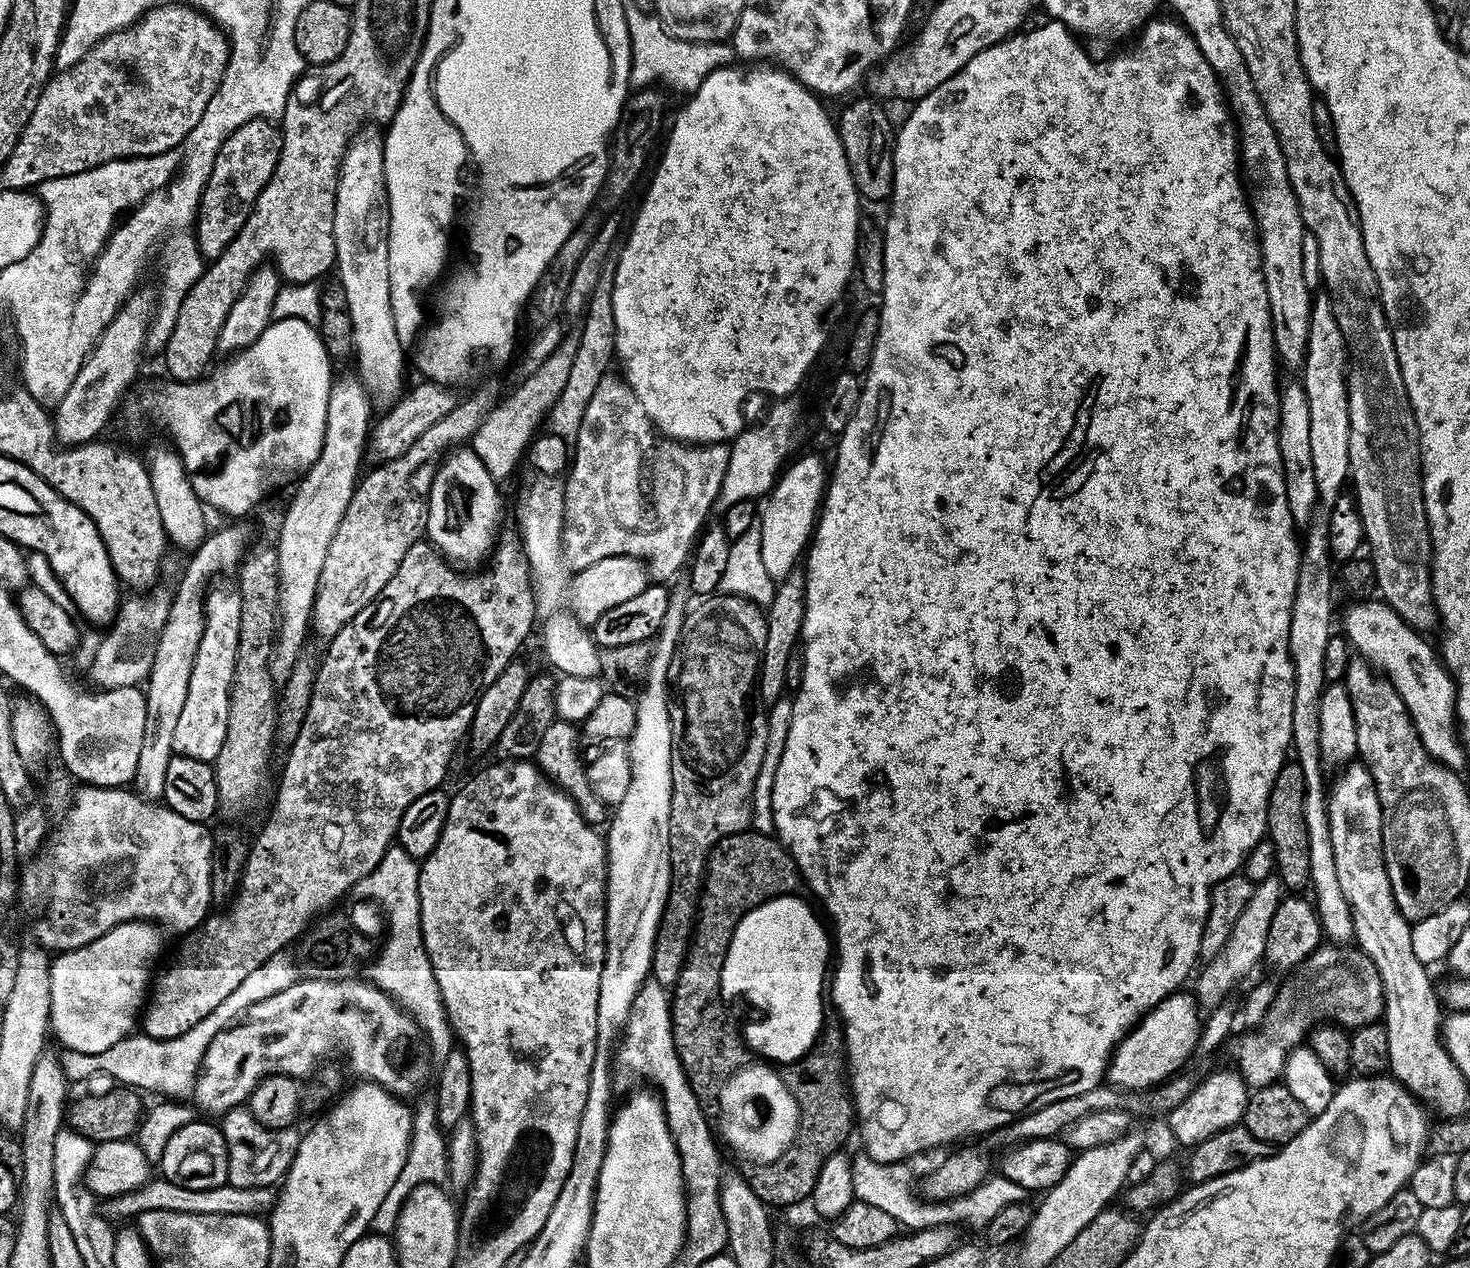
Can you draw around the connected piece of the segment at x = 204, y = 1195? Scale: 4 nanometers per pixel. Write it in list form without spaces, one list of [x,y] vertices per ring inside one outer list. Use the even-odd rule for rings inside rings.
[[[154,1178],[137,1190],[105,1199],[102,1204],[102,1214],[109,1220],[130,1216],[134,1218],[143,1212],[158,1209],[196,1215],[214,1213],[217,1216],[260,1216],[271,1211],[277,1195],[273,1187],[234,1187],[227,1184],[222,1187],[214,1187],[213,1190],[188,1190],[166,1179]]]

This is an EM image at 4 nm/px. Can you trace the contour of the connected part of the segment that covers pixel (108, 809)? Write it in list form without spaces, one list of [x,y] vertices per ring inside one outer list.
[[[77,787],[71,807],[62,819],[60,829],[51,833],[47,843],[29,859],[33,860],[25,868],[23,865],[18,876],[18,892],[23,899],[25,896],[32,904],[44,900],[44,917],[36,924],[39,947],[45,950],[80,948],[116,925],[129,922],[165,924],[179,934],[187,934],[204,923],[210,912],[208,904],[213,903],[214,863],[214,843],[204,824],[182,818],[173,808],[145,800],[127,787]]]

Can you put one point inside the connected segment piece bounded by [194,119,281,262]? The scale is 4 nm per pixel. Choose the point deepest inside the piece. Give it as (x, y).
(246, 160)

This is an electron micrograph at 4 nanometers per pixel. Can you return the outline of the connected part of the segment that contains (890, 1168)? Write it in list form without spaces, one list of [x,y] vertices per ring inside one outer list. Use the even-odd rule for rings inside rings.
[[[866,1154],[853,1155],[852,1161],[852,1195],[859,1203],[878,1206],[878,1210],[886,1210],[897,1225],[905,1229],[933,1228],[939,1224],[957,1225],[958,1221],[966,1222],[970,1227],[983,1230],[990,1221],[1006,1206],[1023,1203],[1028,1196],[1025,1188],[1010,1182],[1001,1176],[992,1176],[981,1183],[973,1191],[953,1200],[929,1202],[921,1198],[912,1189],[912,1172],[907,1163],[883,1164]]]

